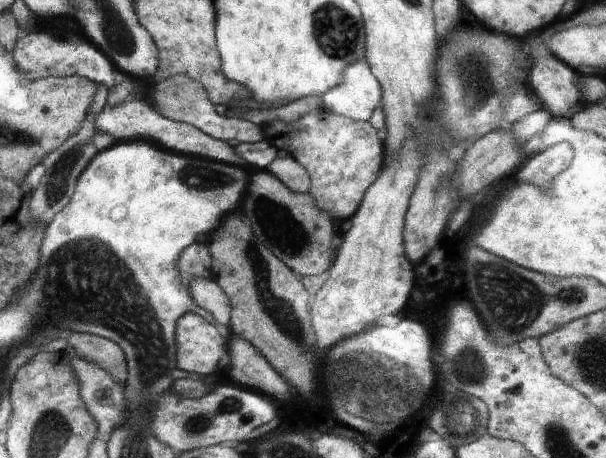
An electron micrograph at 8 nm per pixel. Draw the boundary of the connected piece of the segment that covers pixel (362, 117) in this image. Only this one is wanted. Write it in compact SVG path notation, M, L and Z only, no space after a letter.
M364 60L350 66L344 74L338 86L322 94L323 108L354 122L370 120L372 112L381 107L380 83Z

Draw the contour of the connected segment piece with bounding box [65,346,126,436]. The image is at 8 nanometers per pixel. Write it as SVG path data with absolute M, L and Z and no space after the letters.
M68 346L65 351L70 356L70 368L74 372L74 378L76 378L76 384L78 384L78 392L82 396L82 402L84 402L88 414L94 418L94 422L98 422L96 424L98 426L98 432L102 436L110 436L126 420L126 416L124 416L126 402L124 402L124 396L122 396L124 394L122 386L110 374L106 374L104 368L100 368L94 362L88 362L86 358L78 356L74 352L74 348Z

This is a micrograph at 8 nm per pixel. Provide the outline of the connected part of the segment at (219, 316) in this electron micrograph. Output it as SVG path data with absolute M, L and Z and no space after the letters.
M194 276L187 287L195 303L214 318L216 326L229 326L230 302L214 279Z

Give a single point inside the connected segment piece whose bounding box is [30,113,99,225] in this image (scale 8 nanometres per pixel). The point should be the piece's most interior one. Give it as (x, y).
(62, 168)

